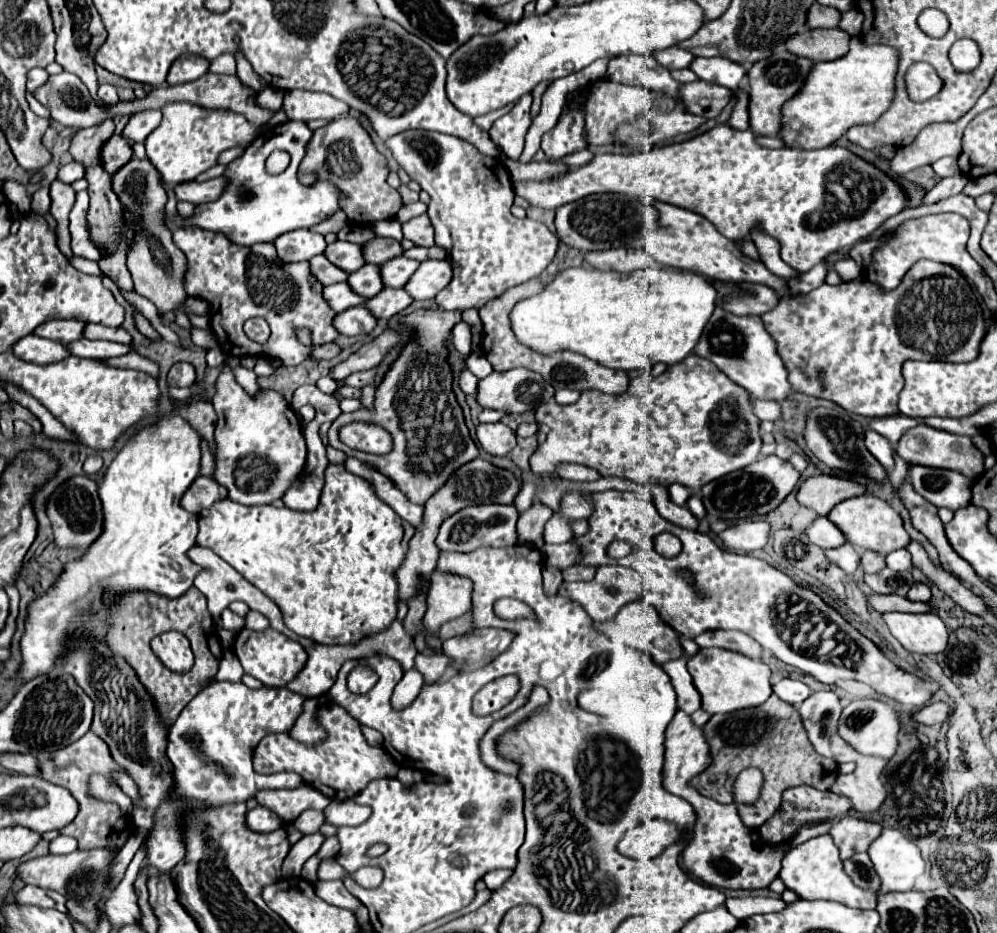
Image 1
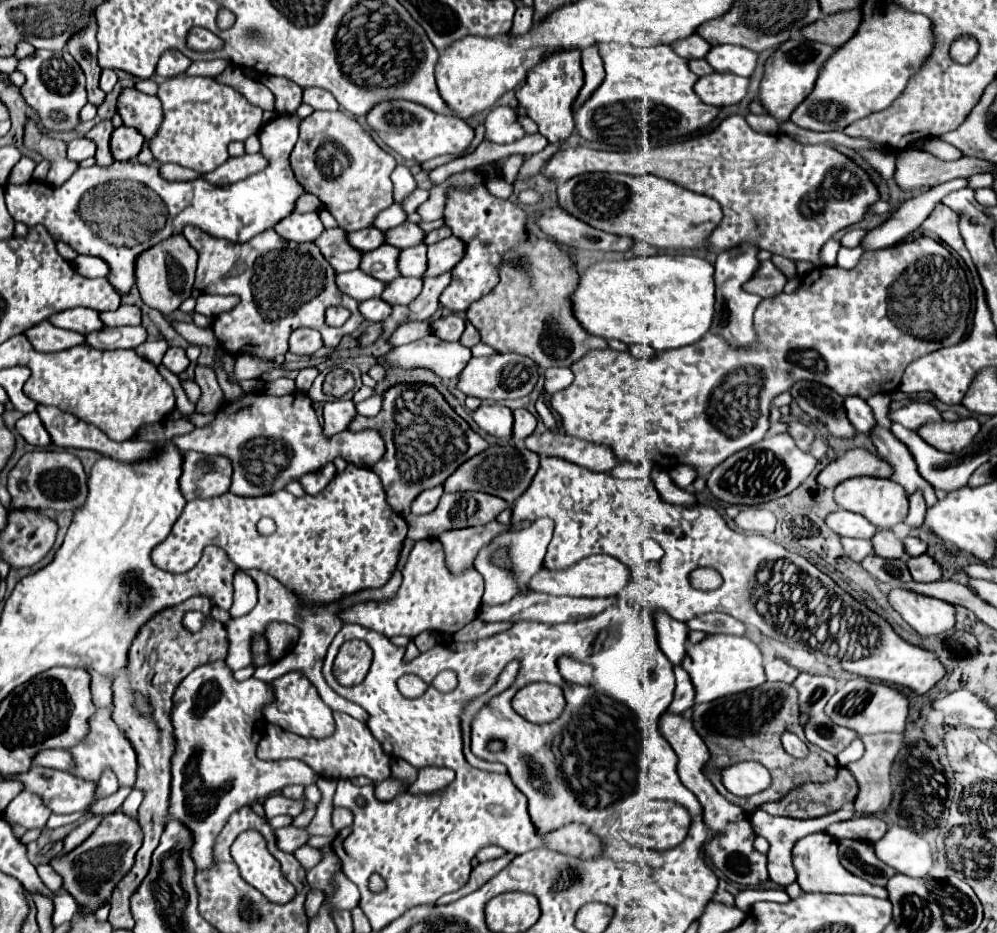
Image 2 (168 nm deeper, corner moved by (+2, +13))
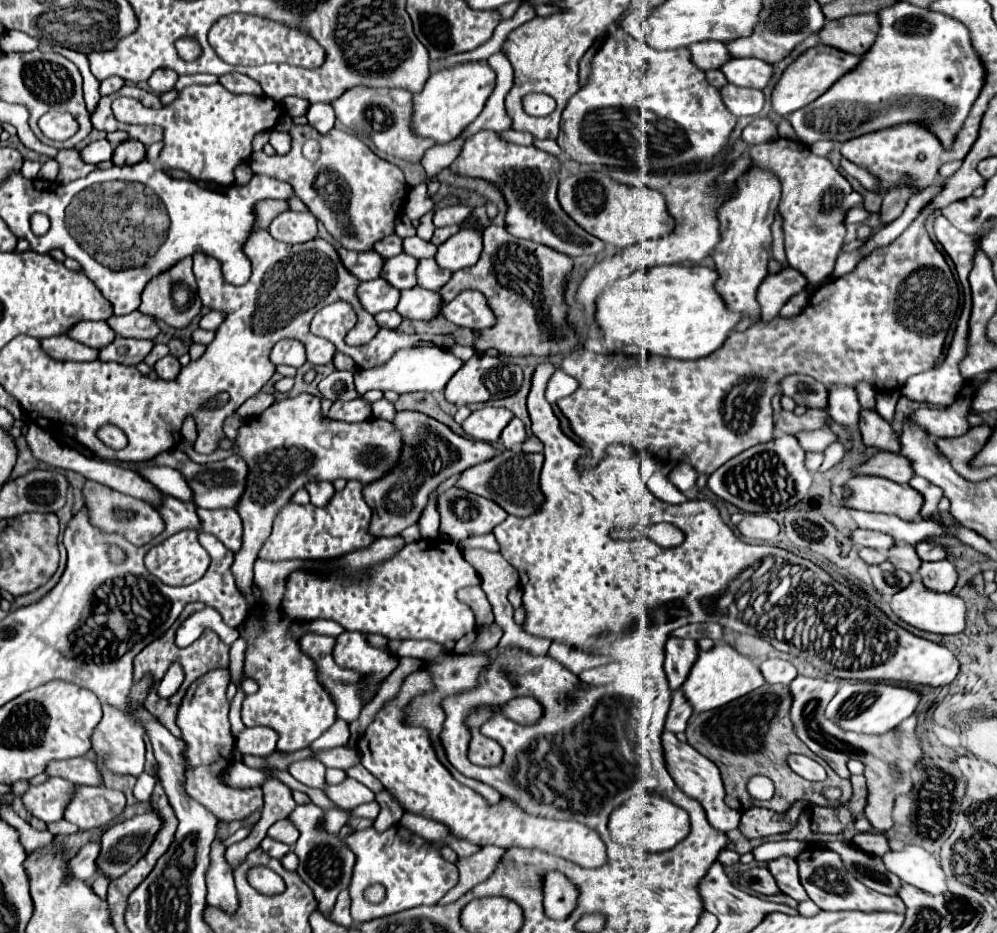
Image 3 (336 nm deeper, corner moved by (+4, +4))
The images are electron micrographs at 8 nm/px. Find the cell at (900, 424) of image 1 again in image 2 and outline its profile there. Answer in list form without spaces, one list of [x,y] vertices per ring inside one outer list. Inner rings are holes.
[[[915,401],[915,403],[909,403],[897,411],[891,411],[889,413],[889,419],[891,421],[899,421],[901,425],[907,425],[909,429],[919,429],[923,427],[925,423],[931,423],[931,421],[943,421],[941,417],[941,411],[933,405],[933,403],[923,403],[923,401]]]

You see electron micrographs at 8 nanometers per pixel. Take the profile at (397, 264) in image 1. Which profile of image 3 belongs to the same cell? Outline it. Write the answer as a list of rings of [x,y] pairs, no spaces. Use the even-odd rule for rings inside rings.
[[[433,258],[419,260],[417,264],[417,286],[427,290],[439,290],[451,278],[449,270],[441,270]]]

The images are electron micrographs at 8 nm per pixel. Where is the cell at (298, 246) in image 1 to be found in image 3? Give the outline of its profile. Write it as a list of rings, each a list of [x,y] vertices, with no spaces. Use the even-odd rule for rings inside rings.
[[[283,212],[271,226],[269,234],[285,244],[301,244],[317,238],[317,218],[311,212]]]

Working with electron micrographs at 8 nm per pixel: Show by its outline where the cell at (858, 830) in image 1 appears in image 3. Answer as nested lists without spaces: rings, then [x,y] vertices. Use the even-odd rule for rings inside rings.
[[[859,832],[853,836],[853,844],[863,852],[875,854],[875,856],[881,856],[889,850],[887,838],[881,832]]]

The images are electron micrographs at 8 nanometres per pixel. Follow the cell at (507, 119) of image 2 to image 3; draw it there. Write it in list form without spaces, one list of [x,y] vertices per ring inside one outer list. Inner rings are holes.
[[[481,130],[465,140],[461,154],[451,164],[457,174],[485,178],[501,188],[505,200],[509,204],[505,222],[507,230],[525,240],[533,240],[537,244],[549,246],[561,254],[571,258],[601,254],[605,250],[605,242],[585,232],[579,224],[575,224],[557,202],[557,184],[559,184],[559,160],[535,146],[519,146],[503,140],[499,132]]]

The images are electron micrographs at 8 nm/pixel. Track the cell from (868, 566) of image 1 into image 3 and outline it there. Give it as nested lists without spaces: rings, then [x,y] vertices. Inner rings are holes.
[[[897,542],[895,546],[891,546],[891,550],[887,552],[887,560],[895,568],[901,568],[901,570],[909,572],[911,576],[917,576],[917,570],[921,564],[919,556],[915,554],[915,548],[909,544],[903,544],[903,542]]]

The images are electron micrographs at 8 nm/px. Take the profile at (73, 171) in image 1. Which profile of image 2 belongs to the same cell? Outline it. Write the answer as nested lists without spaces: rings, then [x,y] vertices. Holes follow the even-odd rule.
[[[81,137],[81,139],[75,139],[75,141],[69,143],[67,157],[73,159],[73,161],[83,161],[87,157],[93,157],[95,155],[95,149],[97,149],[97,145],[91,139]]]

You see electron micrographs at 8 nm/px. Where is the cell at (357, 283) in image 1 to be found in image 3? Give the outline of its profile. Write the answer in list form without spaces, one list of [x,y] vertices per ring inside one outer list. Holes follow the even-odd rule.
[[[399,254],[399,256],[385,260],[381,278],[385,278],[397,290],[413,288],[415,286],[415,268],[417,268],[417,258]]]

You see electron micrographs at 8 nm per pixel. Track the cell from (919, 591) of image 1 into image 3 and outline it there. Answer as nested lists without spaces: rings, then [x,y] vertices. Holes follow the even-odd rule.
[[[939,560],[939,562],[923,562],[919,572],[921,582],[927,590],[937,590],[937,592],[951,592],[955,582],[957,582],[957,572],[955,566],[949,560]]]

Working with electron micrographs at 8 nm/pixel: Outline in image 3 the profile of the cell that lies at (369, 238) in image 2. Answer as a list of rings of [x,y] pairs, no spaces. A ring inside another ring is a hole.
[[[391,234],[389,238],[383,238],[381,242],[375,242],[375,244],[373,244],[373,250],[375,250],[377,254],[381,254],[383,258],[391,258],[391,256],[397,256],[397,254],[403,252],[401,242],[403,242],[403,240],[401,240],[399,236]]]

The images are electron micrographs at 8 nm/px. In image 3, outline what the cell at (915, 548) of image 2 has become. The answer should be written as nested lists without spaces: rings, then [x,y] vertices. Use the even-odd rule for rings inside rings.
[[[921,542],[921,544],[915,546],[915,550],[917,550],[917,556],[921,560],[927,560],[927,562],[931,562],[933,558],[943,560],[947,556],[947,550],[943,546],[939,546],[939,544],[933,544],[933,542]]]

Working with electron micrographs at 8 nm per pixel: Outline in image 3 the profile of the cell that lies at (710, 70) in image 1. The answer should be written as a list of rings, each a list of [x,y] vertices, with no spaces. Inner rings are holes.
[[[731,58],[721,66],[725,78],[735,86],[747,86],[763,90],[771,78],[771,64],[761,62],[757,58]]]

